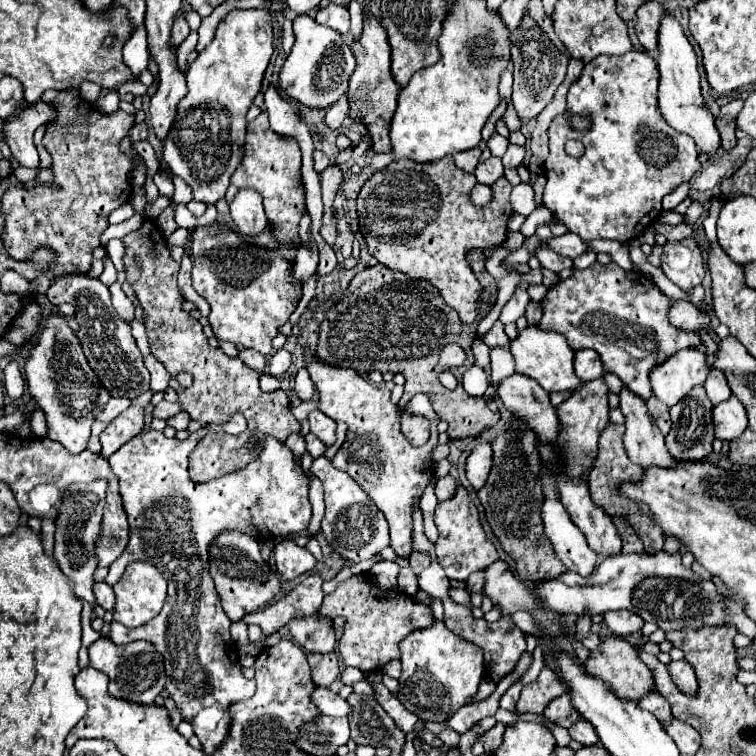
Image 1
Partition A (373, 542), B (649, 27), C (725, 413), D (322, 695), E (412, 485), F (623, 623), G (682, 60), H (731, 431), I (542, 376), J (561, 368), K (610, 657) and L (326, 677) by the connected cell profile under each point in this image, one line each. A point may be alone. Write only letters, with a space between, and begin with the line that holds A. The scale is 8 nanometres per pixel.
A
B
C H
D
E
F
G
I J
K
L

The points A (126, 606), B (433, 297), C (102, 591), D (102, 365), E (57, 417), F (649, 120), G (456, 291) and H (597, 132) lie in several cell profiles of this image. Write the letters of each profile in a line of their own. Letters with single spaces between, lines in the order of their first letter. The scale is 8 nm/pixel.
A
B
C
D
E
F H
G

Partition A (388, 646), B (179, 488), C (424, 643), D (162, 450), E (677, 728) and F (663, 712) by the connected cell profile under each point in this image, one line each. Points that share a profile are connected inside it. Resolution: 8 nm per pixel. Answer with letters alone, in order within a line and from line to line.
A
B D
C
E
F

